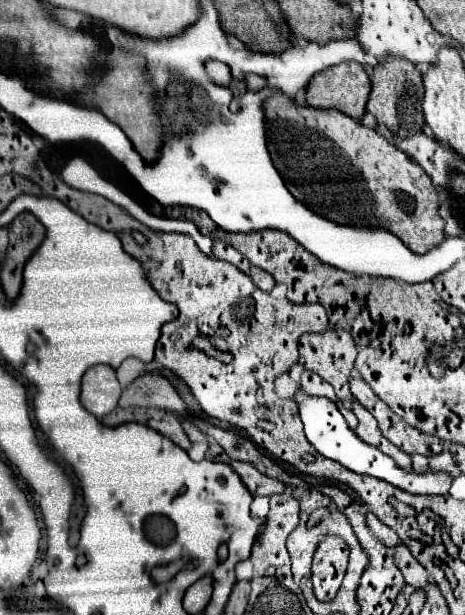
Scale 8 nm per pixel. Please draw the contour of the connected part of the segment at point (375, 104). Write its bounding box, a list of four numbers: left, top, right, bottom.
[367,57,425,137]

